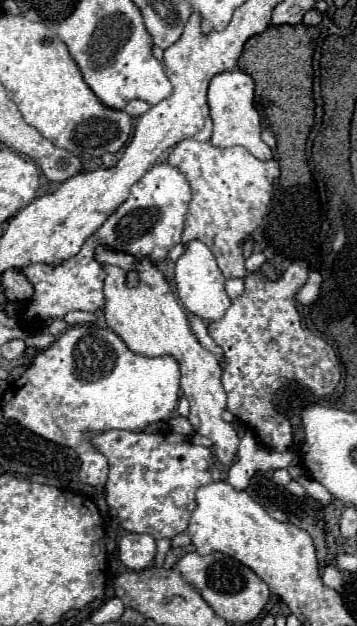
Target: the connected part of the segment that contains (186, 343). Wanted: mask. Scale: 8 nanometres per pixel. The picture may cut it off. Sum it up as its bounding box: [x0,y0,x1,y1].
[94,244,238,464]

